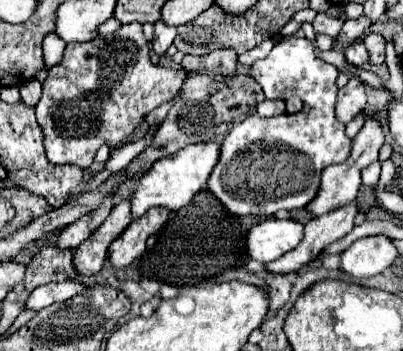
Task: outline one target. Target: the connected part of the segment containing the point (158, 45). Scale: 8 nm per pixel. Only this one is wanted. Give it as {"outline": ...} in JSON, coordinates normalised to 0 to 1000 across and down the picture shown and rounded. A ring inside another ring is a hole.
{"outline":[[[400,57],[385,63],[385,103],[380,103],[380,120],[375,120],[380,125],[380,148],[404,160],[414,148],[414,137],[429,125],[434,103],[439,103],[434,80],[400,68]]]}

